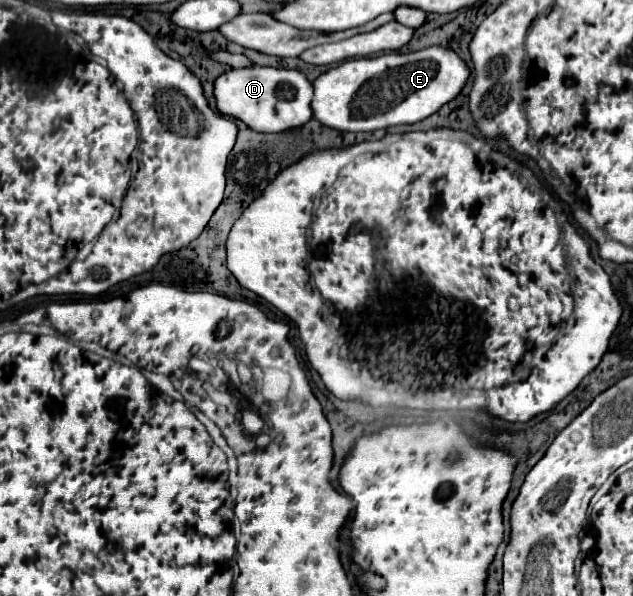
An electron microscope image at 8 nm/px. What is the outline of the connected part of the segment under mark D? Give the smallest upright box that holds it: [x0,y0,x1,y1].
[214,67,314,133]

